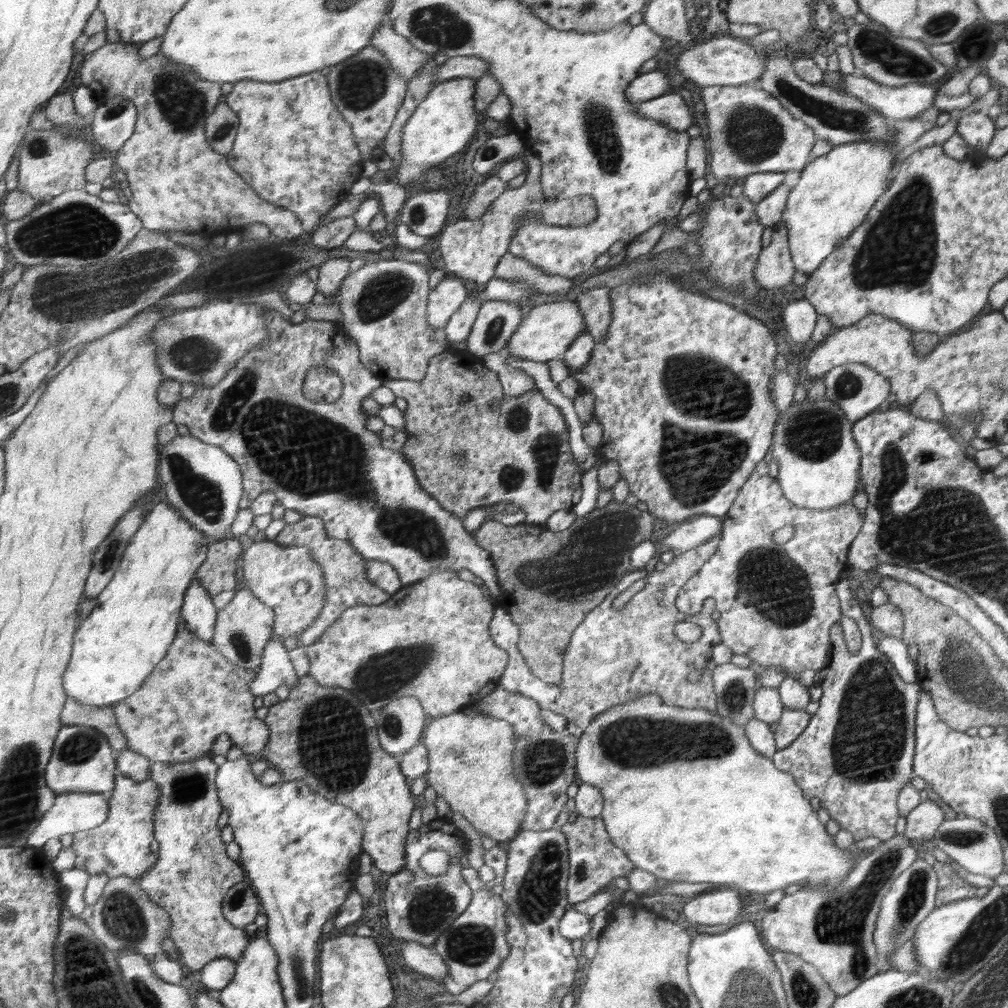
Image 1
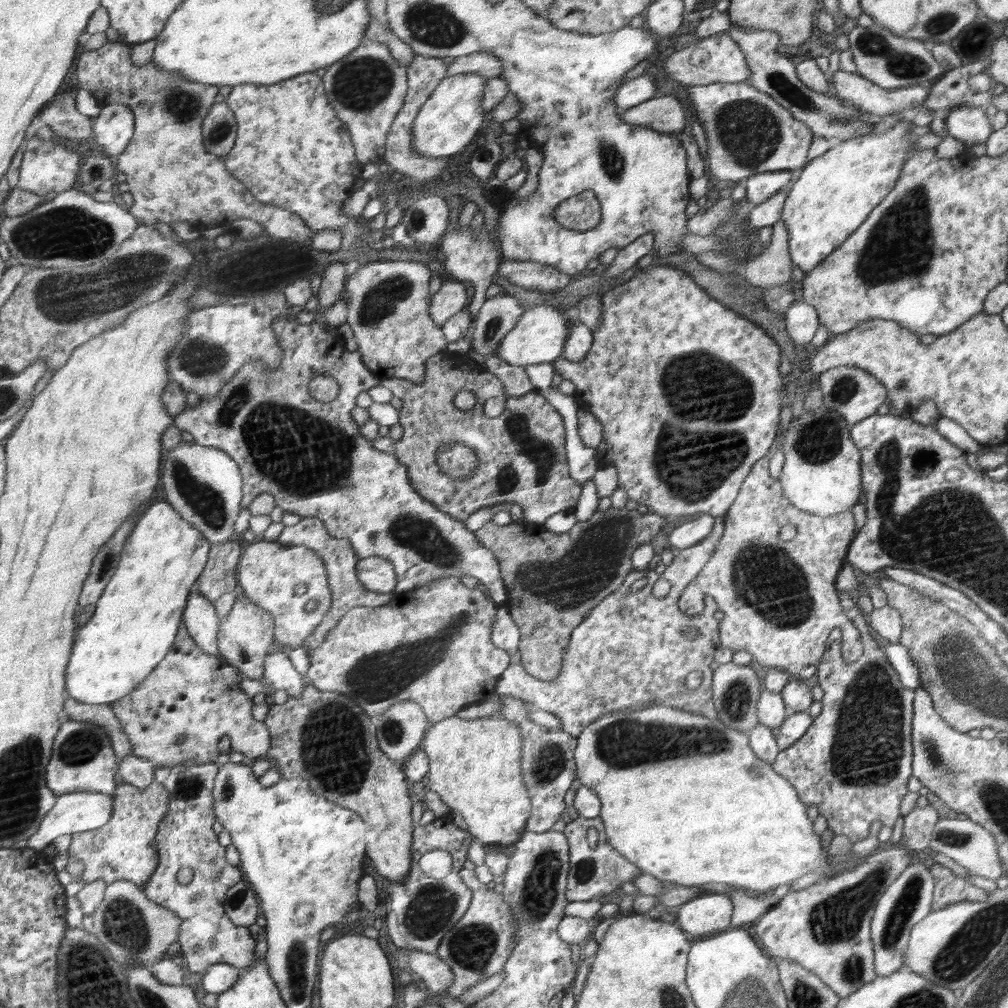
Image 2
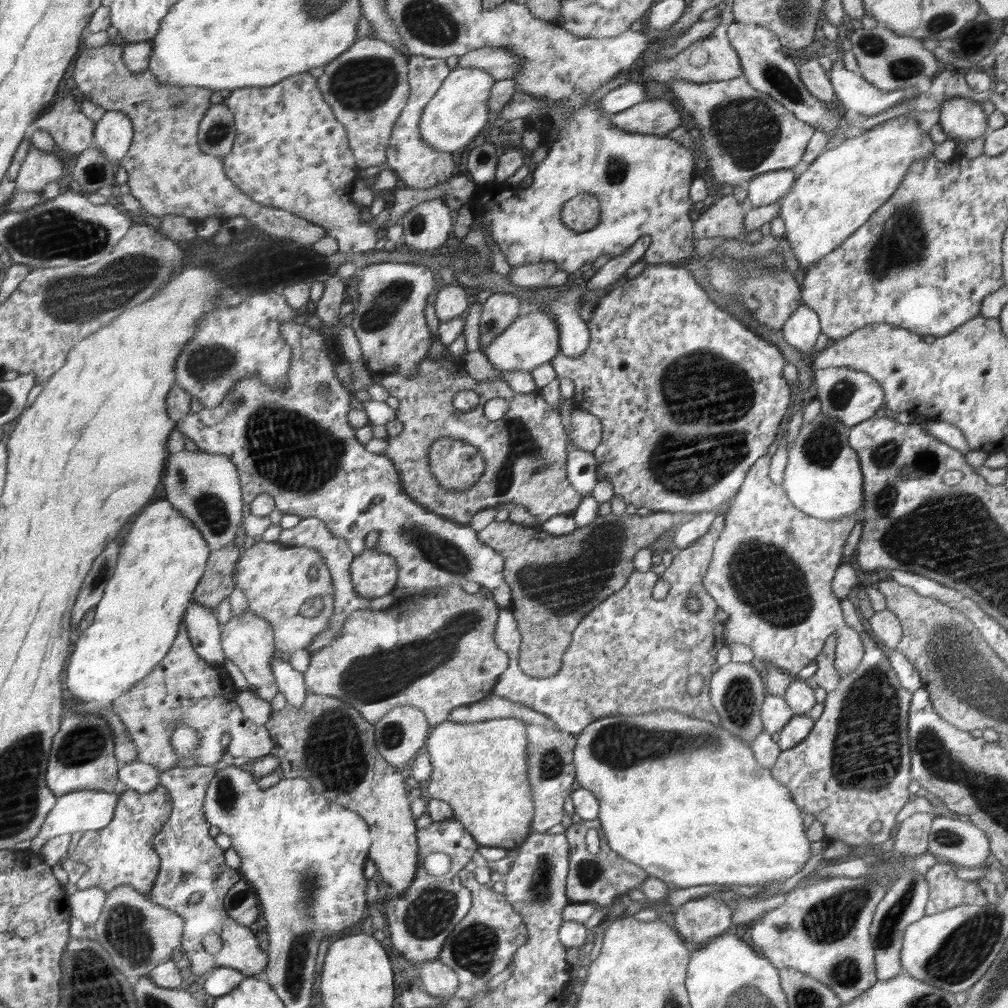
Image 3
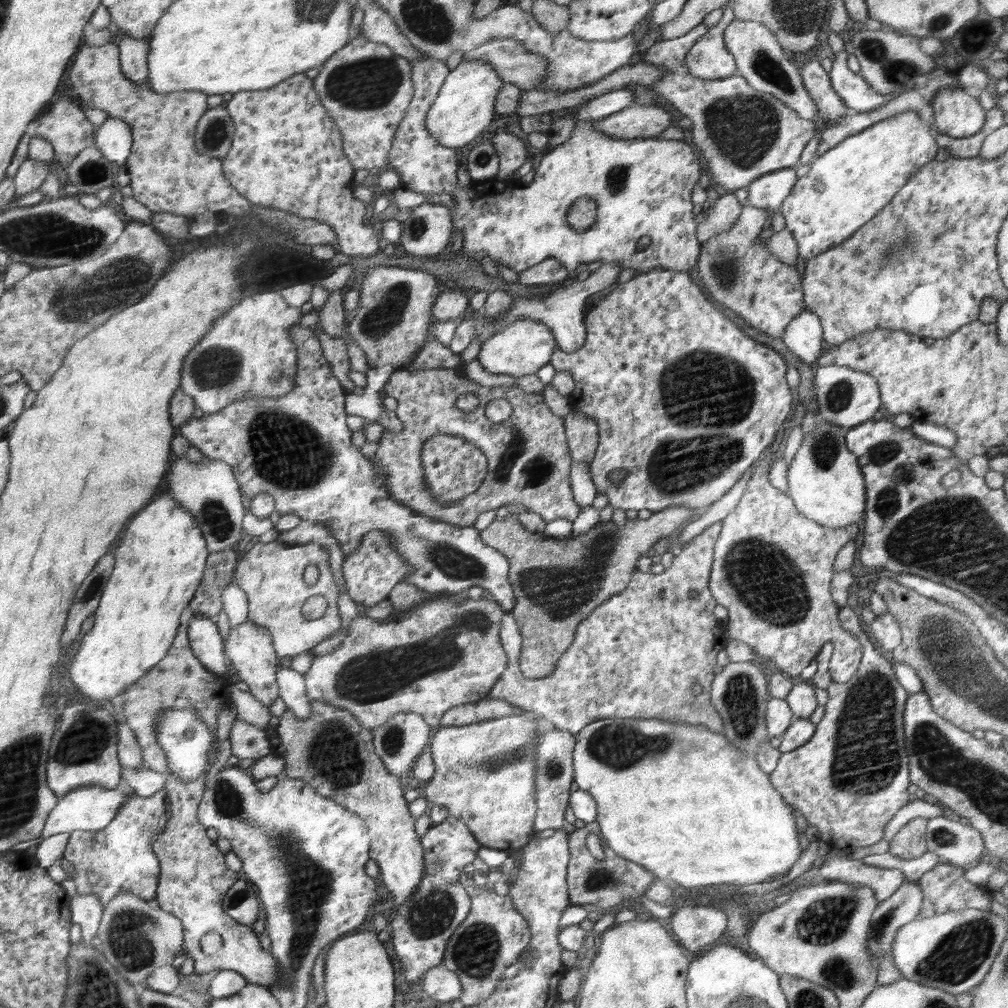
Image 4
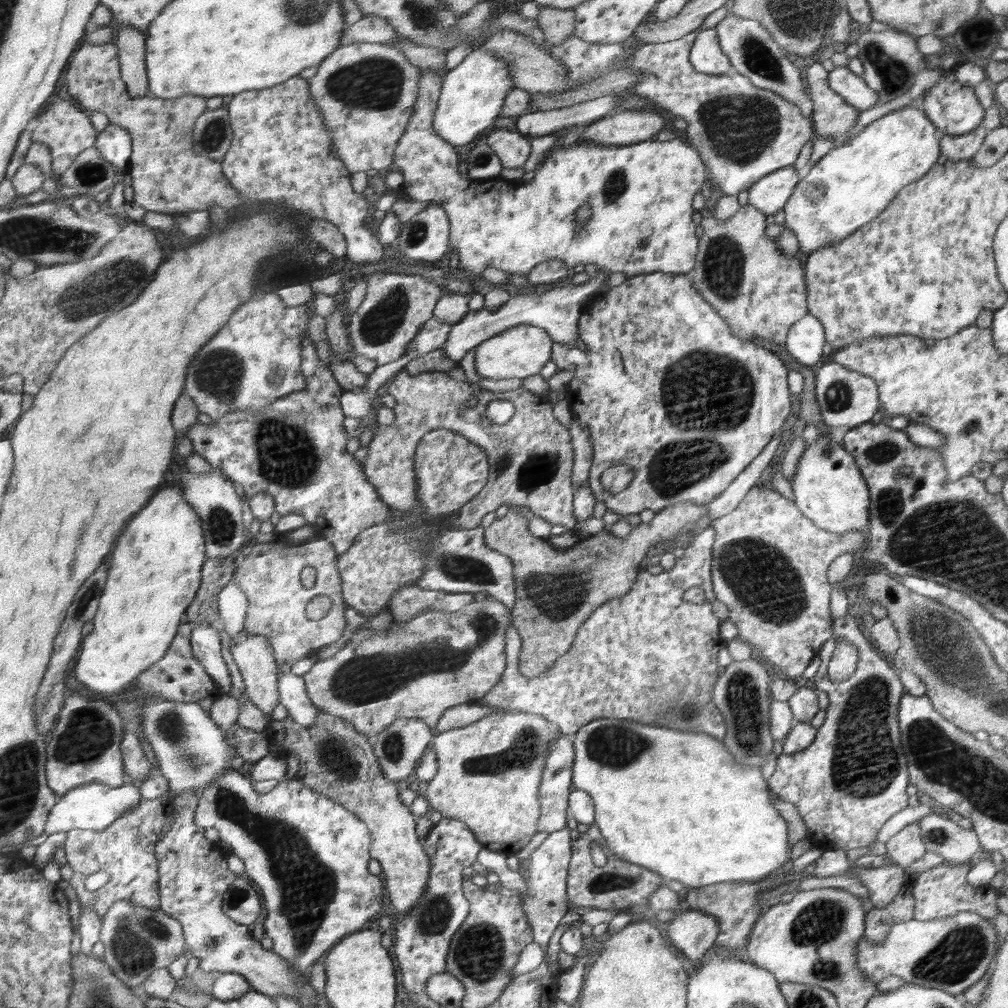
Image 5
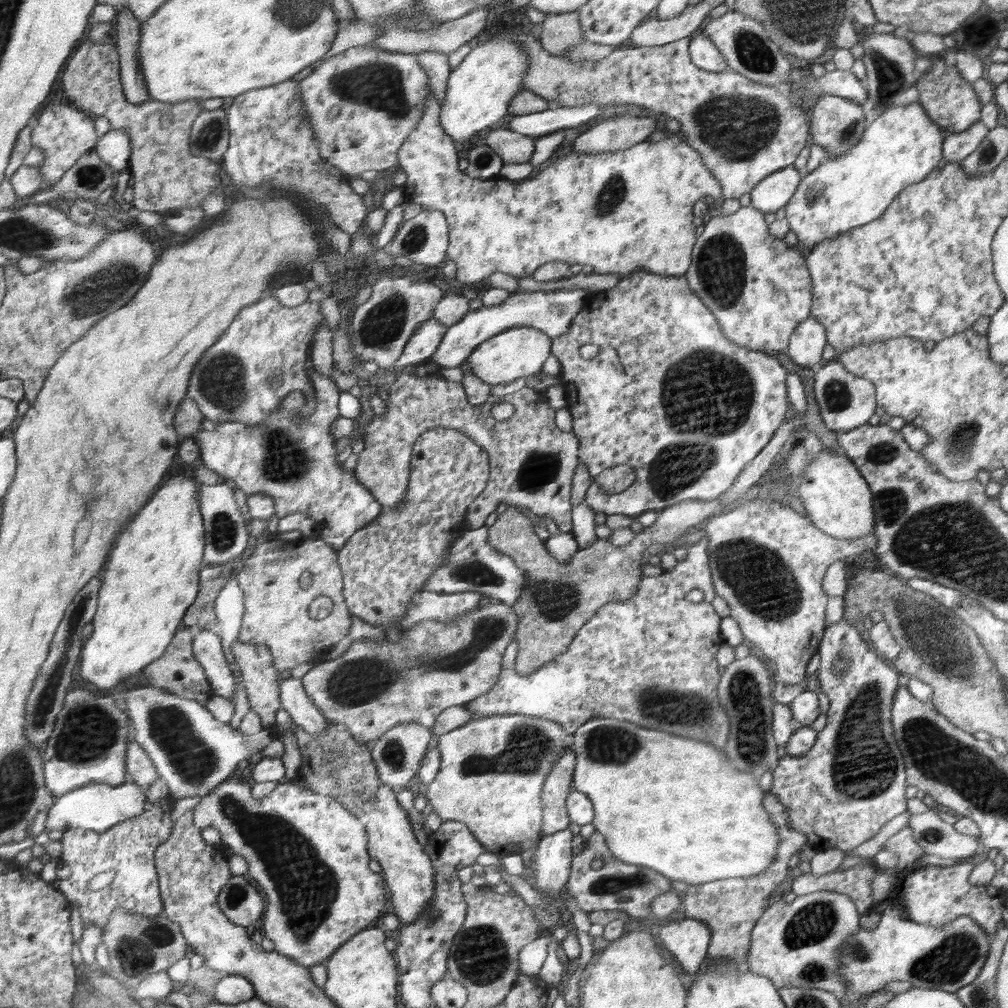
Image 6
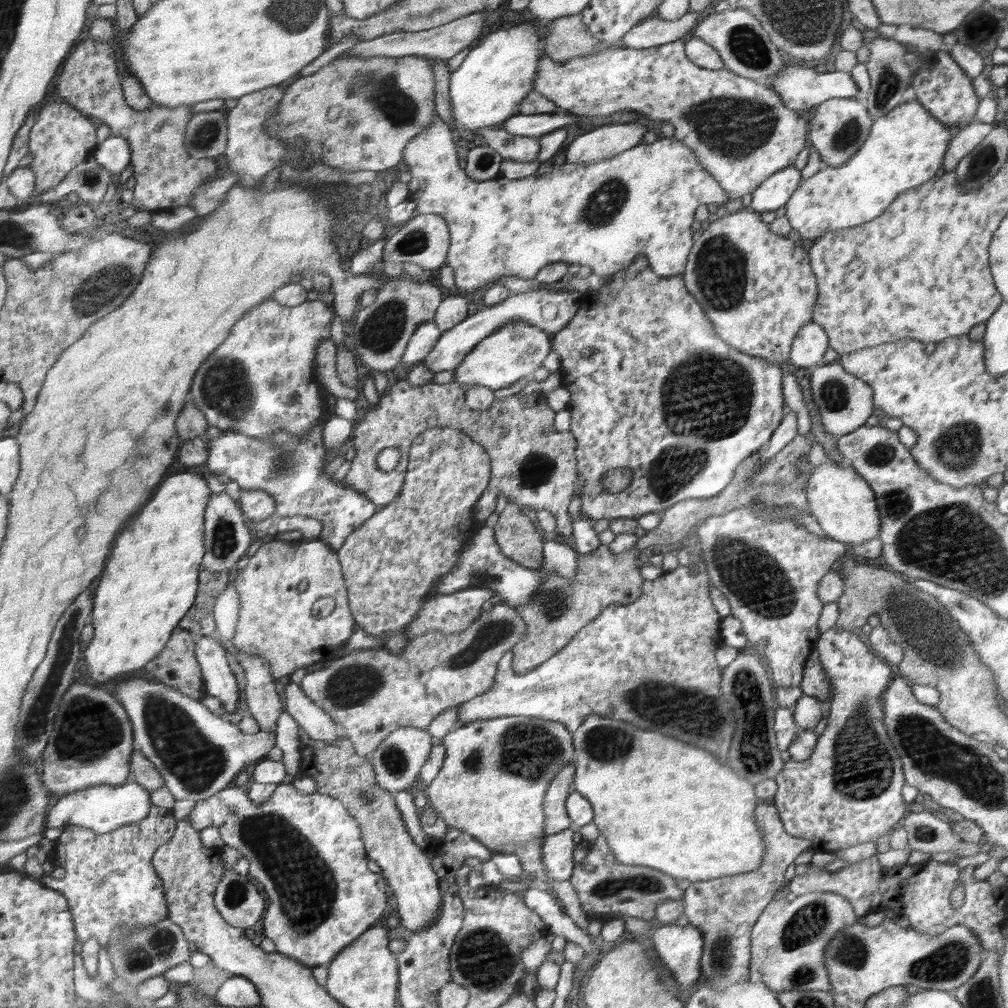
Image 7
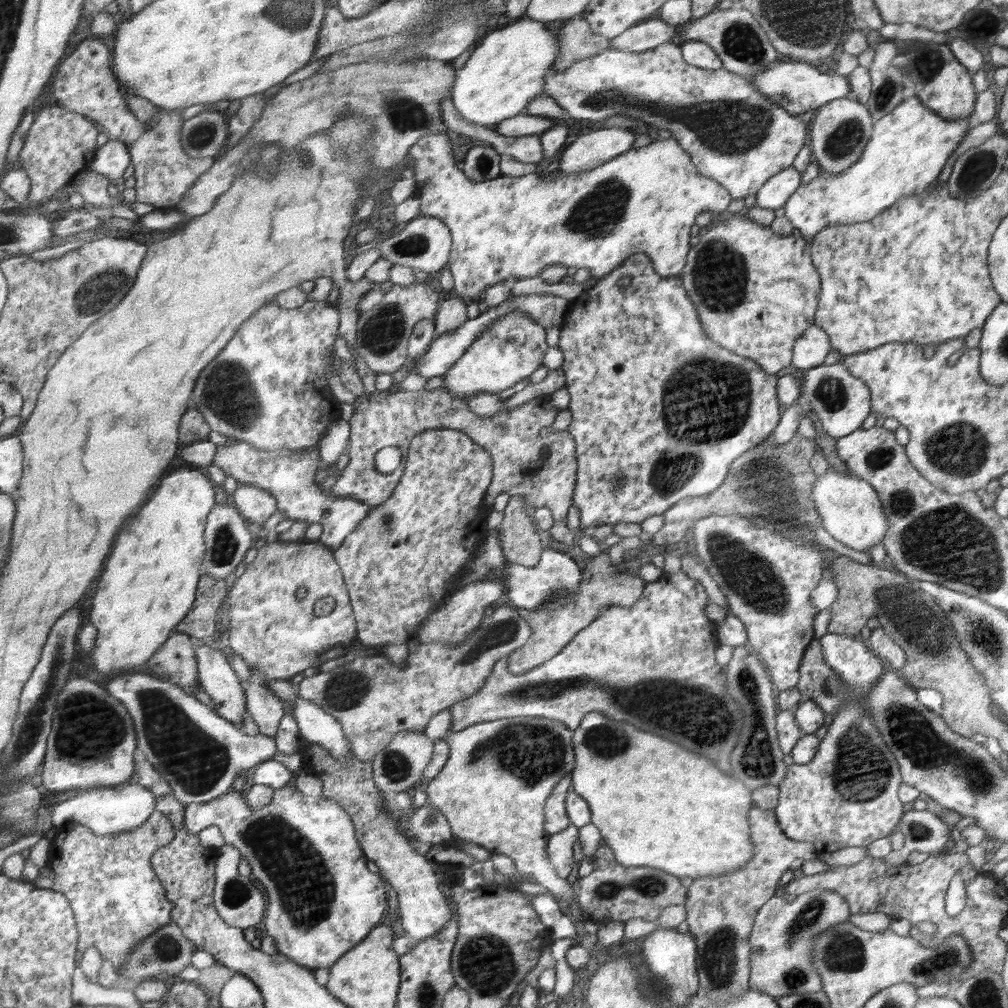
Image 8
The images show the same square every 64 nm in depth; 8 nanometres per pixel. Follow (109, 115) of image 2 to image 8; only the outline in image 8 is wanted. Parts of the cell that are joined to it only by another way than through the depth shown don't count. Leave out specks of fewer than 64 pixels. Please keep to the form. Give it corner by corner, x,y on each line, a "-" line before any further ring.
112,139
106,146
99,149
94,169
100,174
105,174
115,182
121,183
126,170
133,164
131,147
123,140

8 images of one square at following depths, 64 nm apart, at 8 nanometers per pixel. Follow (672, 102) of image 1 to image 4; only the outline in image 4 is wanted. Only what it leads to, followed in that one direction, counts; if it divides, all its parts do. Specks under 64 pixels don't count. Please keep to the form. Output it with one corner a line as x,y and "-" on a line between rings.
630,105
595,122
596,129
614,138
658,136
672,124
664,105

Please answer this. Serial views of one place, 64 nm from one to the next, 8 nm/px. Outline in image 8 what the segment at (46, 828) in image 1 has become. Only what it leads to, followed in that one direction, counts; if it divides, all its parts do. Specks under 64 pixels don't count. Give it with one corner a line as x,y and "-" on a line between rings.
140,784
92,788
54,808
52,821
54,826
62,831
72,825
80,824
91,827
96,833
108,835
144,826
156,813
158,806
159,797
156,797
152,790

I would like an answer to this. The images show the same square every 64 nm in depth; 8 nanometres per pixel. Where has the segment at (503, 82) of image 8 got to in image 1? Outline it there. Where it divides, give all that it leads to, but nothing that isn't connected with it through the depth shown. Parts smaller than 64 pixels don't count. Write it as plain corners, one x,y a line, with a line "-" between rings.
460,77
438,83
416,107
414,114
409,116
402,133
402,160
399,166
396,166
398,184
404,186
412,182
428,168
460,152
470,142
470,138
476,132
478,118
481,117
481,114
476,114
474,109
476,81
470,77

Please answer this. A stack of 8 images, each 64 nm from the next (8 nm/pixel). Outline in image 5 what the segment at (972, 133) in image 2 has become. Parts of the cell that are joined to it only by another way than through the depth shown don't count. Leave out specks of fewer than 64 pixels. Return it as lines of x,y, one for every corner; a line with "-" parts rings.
953,71
944,72
943,75
932,85
924,98
924,112
938,129
938,134
943,135
961,135
974,130
982,122
984,108
980,106
978,98
974,92
964,83
958,82
954,78

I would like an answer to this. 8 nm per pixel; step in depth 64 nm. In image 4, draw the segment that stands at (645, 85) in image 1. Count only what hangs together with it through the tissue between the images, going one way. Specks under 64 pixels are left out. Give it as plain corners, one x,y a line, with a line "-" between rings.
630,88
614,90
599,98
580,105
574,113
575,120
592,120
598,122
604,117
610,116
627,106
635,104
635,94

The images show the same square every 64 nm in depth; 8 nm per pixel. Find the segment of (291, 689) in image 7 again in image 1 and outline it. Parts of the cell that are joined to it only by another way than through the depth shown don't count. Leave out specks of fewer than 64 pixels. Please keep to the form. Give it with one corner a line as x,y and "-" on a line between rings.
273,635
266,643
258,677
250,684
251,693
264,696
275,692
285,684
289,689
297,684
299,677
288,657
288,650
284,647
283,639

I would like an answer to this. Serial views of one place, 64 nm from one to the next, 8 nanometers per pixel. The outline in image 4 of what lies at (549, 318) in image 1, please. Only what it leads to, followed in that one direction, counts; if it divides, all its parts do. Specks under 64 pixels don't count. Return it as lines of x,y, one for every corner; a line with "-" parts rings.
524,318
524,320
502,329
490,340
483,342
477,359
488,373
520,377
535,374
538,370
543,369
545,365
548,365
557,346
555,334
551,328
548,328
547,324
534,321
532,318

